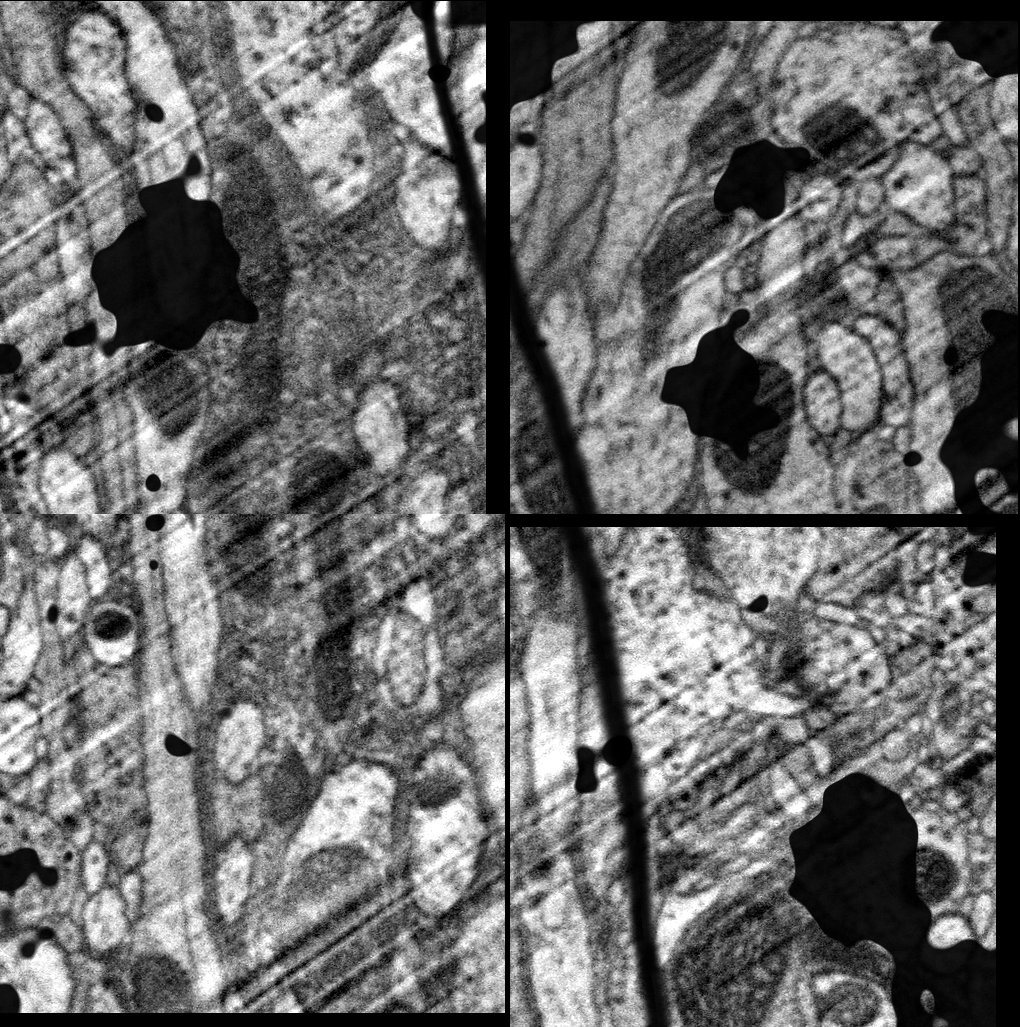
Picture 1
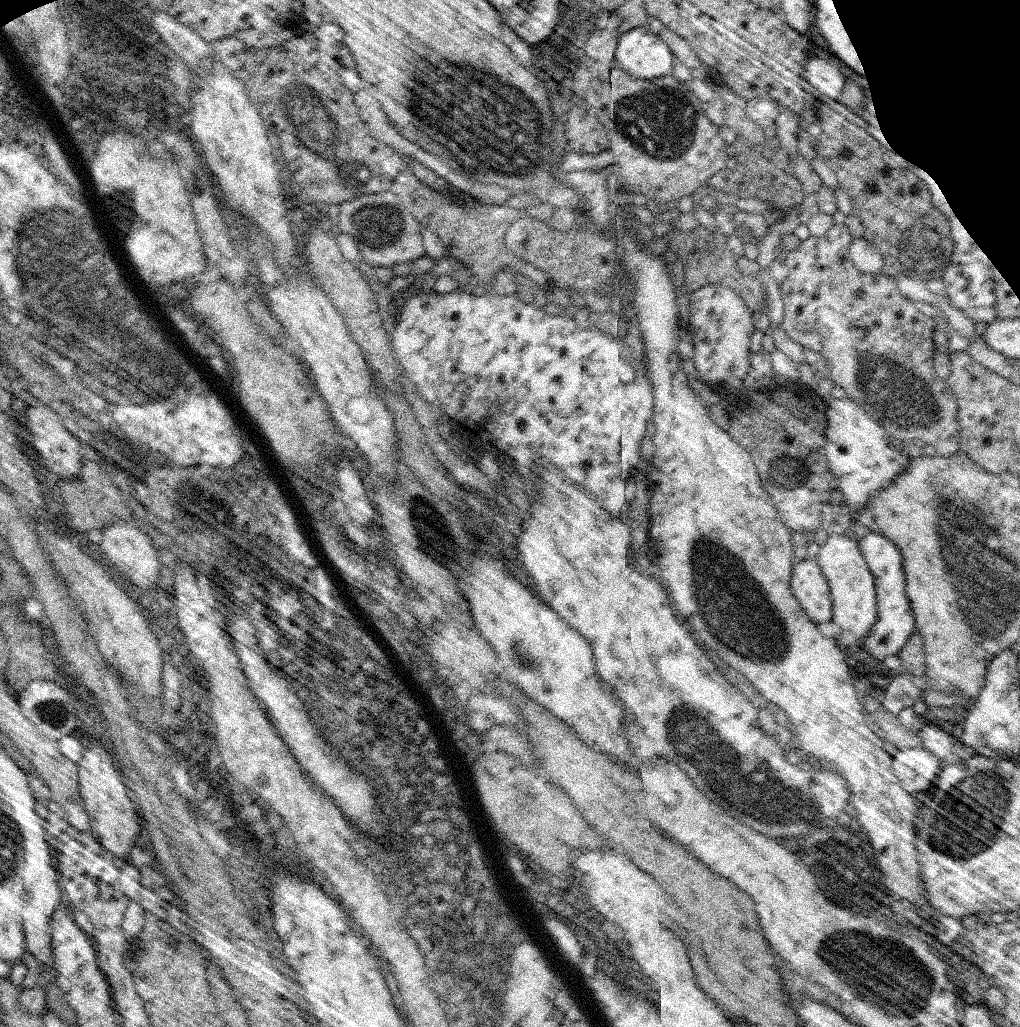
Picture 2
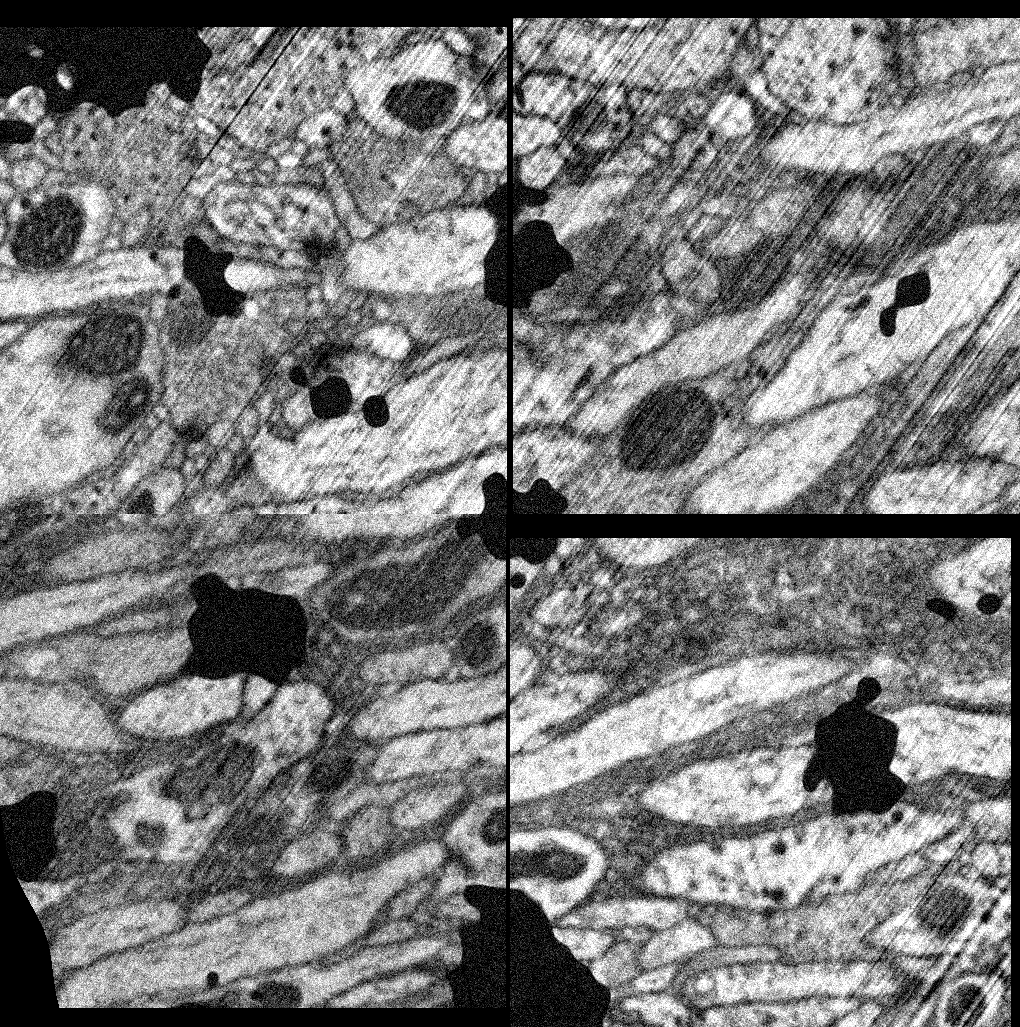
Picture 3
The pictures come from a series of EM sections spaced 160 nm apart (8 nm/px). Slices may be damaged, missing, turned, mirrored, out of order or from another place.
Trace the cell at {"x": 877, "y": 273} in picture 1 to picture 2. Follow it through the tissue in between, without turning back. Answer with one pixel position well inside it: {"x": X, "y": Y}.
{"x": 903, "y": 691}

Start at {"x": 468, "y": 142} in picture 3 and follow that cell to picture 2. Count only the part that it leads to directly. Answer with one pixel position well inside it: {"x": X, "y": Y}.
{"x": 851, "y": 580}

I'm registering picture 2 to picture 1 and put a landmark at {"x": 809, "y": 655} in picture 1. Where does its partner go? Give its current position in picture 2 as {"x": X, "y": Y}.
{"x": 688, "y": 371}

